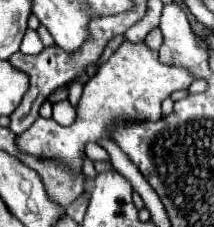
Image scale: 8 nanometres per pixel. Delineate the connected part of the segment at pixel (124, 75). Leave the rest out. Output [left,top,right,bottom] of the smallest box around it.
[18,41,194,171]

